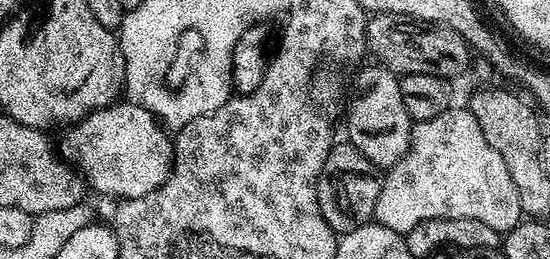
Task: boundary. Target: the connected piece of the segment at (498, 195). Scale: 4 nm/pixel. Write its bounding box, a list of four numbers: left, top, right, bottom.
[373,107,523,235]

